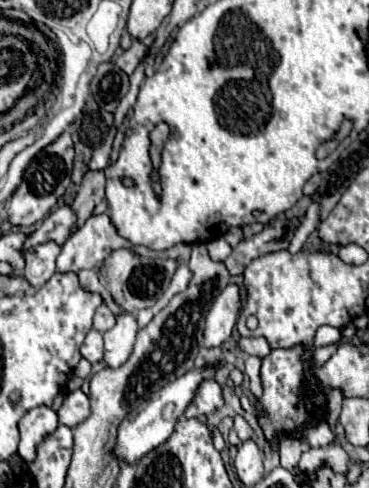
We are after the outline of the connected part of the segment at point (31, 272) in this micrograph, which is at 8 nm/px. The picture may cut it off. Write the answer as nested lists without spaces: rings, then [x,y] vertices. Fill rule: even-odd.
[[[45,242],[25,252],[27,266],[23,270],[23,276],[31,286],[39,288],[55,274],[55,258],[59,252],[61,252],[61,246],[57,246],[55,242]]]

